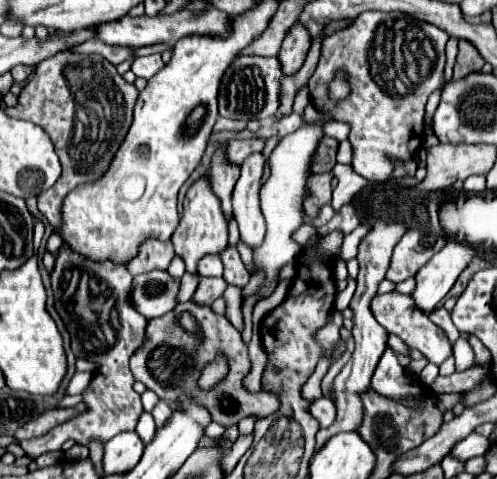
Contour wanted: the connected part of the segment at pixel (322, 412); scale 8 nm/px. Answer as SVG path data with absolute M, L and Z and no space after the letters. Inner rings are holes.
M323 396L319 400L313 400L311 406L309 406L309 410L311 410L311 416L319 422L321 428L327 428L327 426L331 426L335 422L337 410L335 410L335 404L333 404L331 398Z

